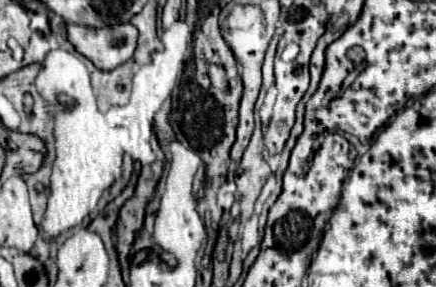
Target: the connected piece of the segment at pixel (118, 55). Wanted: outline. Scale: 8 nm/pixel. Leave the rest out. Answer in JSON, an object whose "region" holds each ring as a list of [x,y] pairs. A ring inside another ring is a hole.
{"region":[[[69,24],[67,40],[99,70],[109,72],[133,56],[137,44],[137,28],[133,24],[117,24],[107,28]]]}

